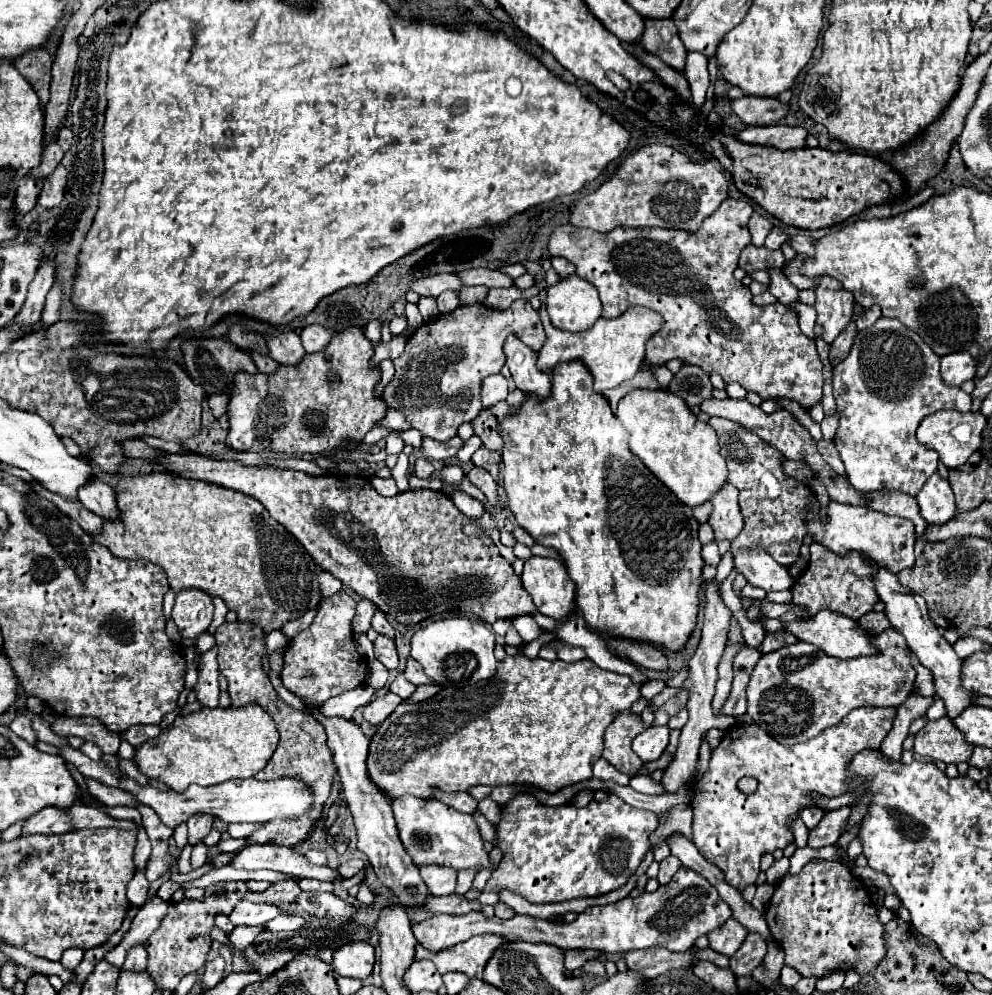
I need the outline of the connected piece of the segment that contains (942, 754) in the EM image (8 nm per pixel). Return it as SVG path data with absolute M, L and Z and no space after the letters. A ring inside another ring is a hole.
M942 717L938 721L928 721L918 733L914 741L914 751L944 763L960 763L968 761L974 745L970 745L964 735L952 725L950 717Z

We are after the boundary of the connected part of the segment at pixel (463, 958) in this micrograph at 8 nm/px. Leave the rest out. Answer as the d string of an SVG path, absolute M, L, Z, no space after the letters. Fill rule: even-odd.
M476 935L470 937L464 943L452 945L446 951L438 951L438 953L430 953L424 949L424 945L416 945L416 961L428 959L436 965L438 973L450 973L450 971L460 971L466 973L468 977L482 977L482 969L486 965L486 961L490 959L490 955L494 953L494 949L498 945L502 945L506 939L498 937L498 935Z

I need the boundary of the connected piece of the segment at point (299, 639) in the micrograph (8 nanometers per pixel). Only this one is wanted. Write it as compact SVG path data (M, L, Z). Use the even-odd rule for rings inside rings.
M344 591L322 601L314 623L298 633L284 651L284 669L280 673L282 683L288 691L298 695L308 705L322 705L326 699L336 697L344 691L364 685L368 673L368 661L356 651L352 617L356 601Z

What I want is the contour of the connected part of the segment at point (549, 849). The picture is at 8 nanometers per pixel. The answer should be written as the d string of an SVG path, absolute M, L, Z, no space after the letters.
M518 793L514 799L500 807L494 847L502 851L502 861L488 879L484 891L500 895L506 889L522 895L530 903L558 903L576 897L604 895L622 887L638 869L650 847L648 837L656 827L658 819L654 819L652 811L634 809L616 795L608 795L606 801L590 801L586 807L574 807L570 803L548 807L542 805L532 793Z

